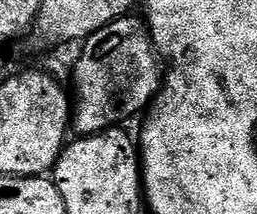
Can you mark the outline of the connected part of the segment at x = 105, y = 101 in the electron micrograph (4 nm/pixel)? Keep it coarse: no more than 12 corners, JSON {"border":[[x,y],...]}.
{"border":[[141,17],[81,43],[79,135],[141,115],[164,70]]}

